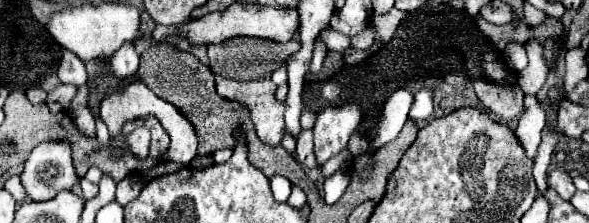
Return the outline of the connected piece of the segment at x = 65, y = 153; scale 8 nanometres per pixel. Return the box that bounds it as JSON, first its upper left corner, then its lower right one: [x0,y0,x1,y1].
[21,141,79,201]

